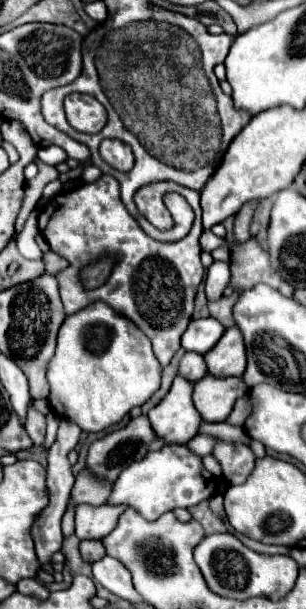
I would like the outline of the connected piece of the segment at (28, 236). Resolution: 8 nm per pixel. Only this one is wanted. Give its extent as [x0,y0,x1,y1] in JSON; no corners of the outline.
[18,212,42,260]

